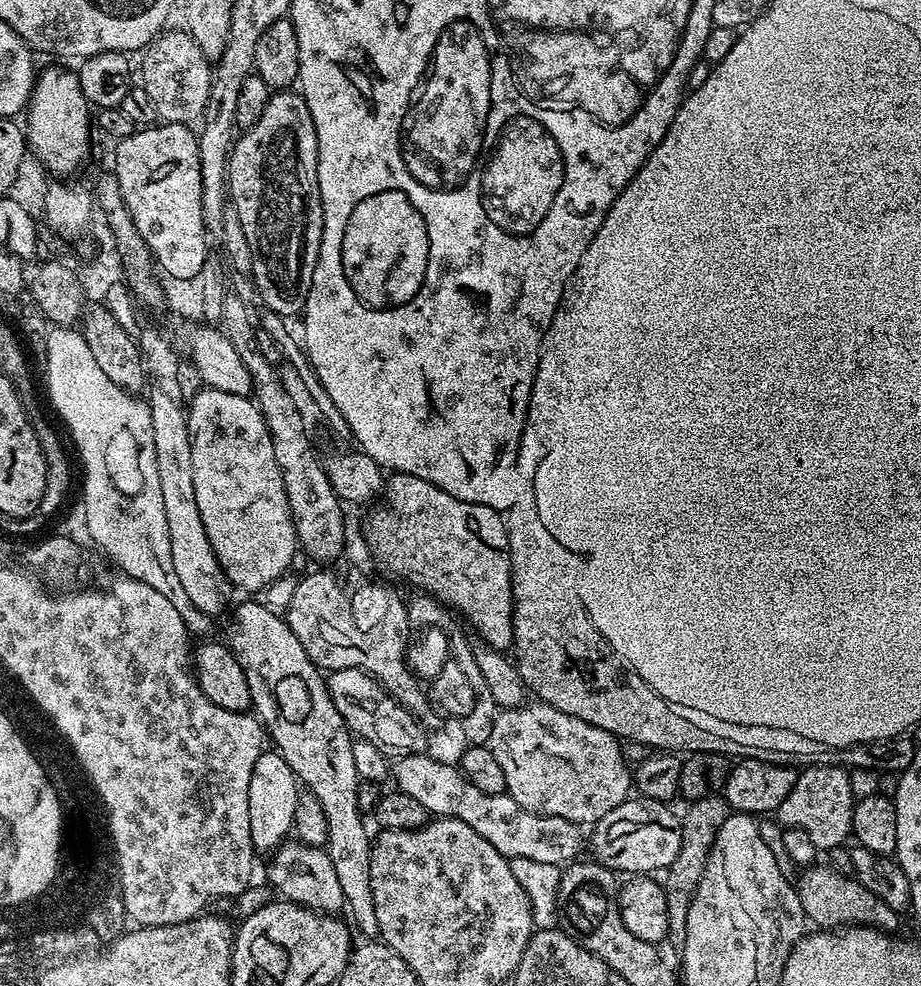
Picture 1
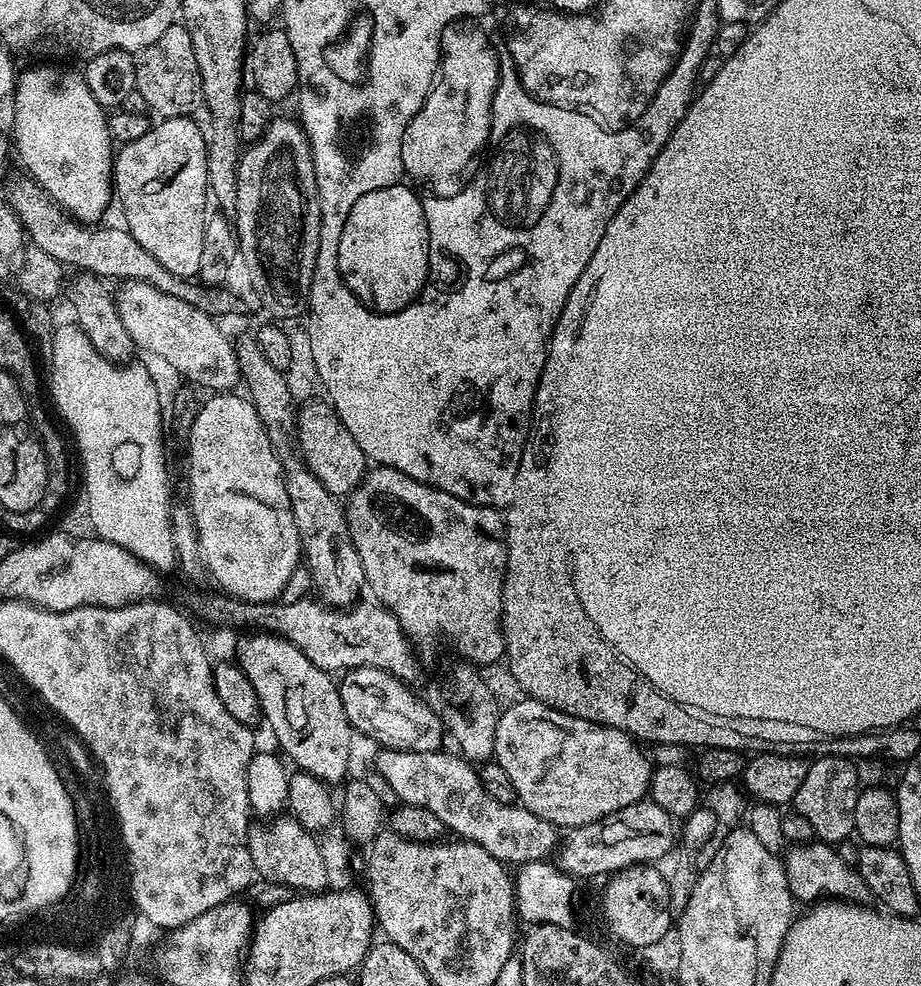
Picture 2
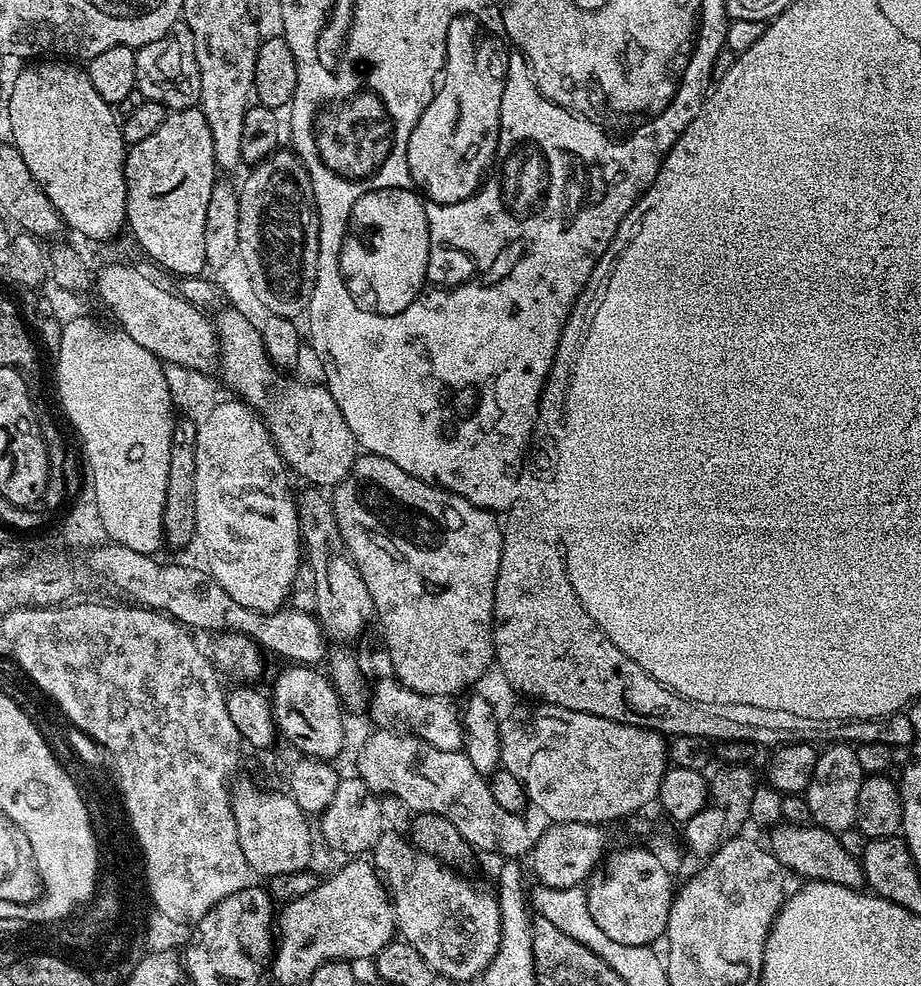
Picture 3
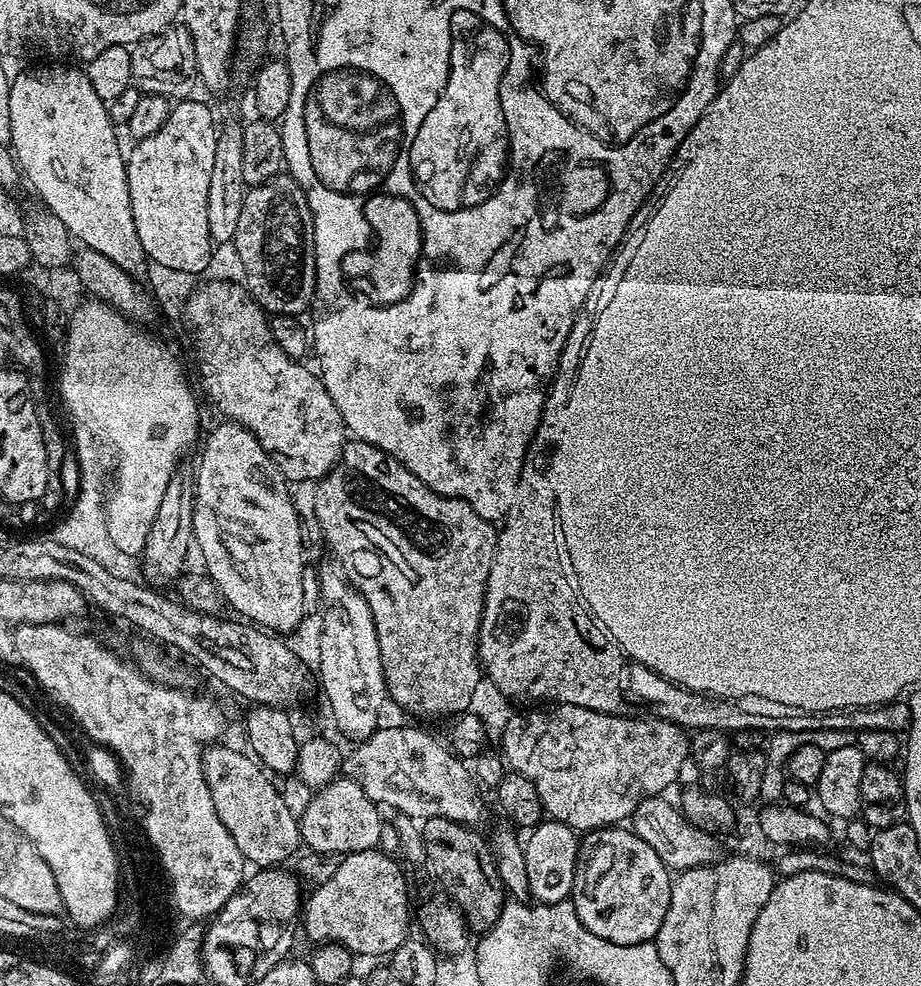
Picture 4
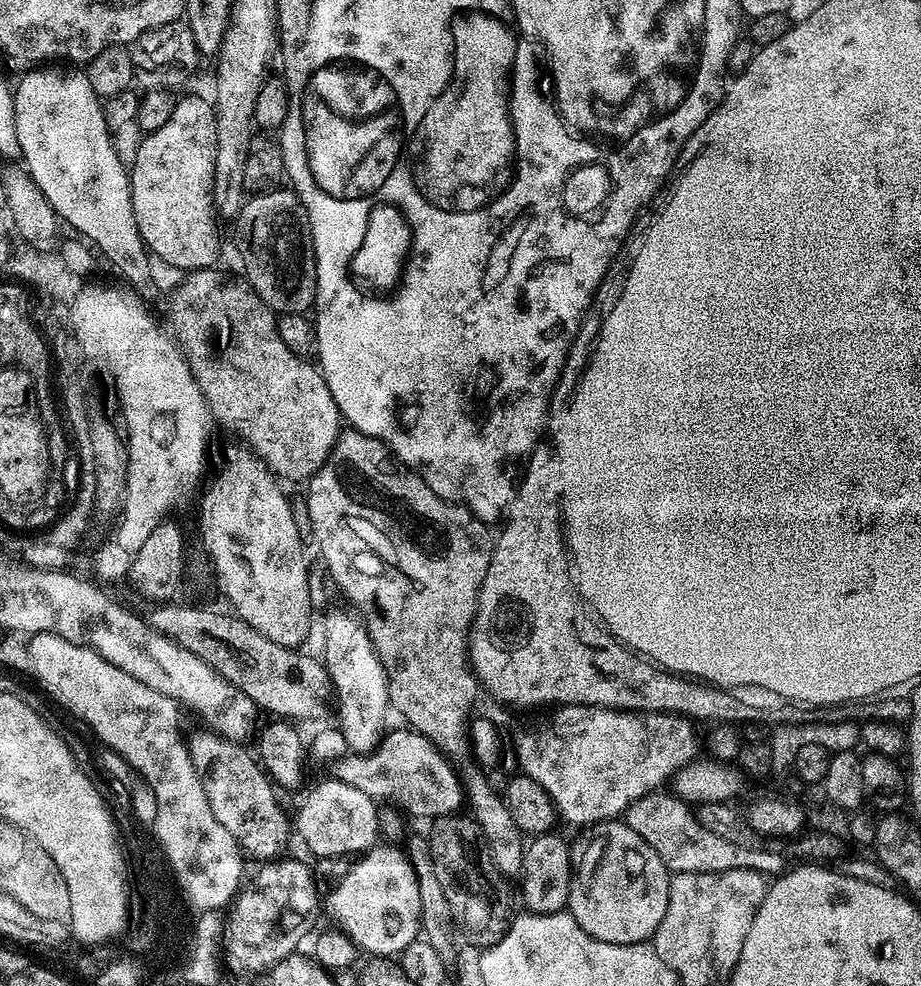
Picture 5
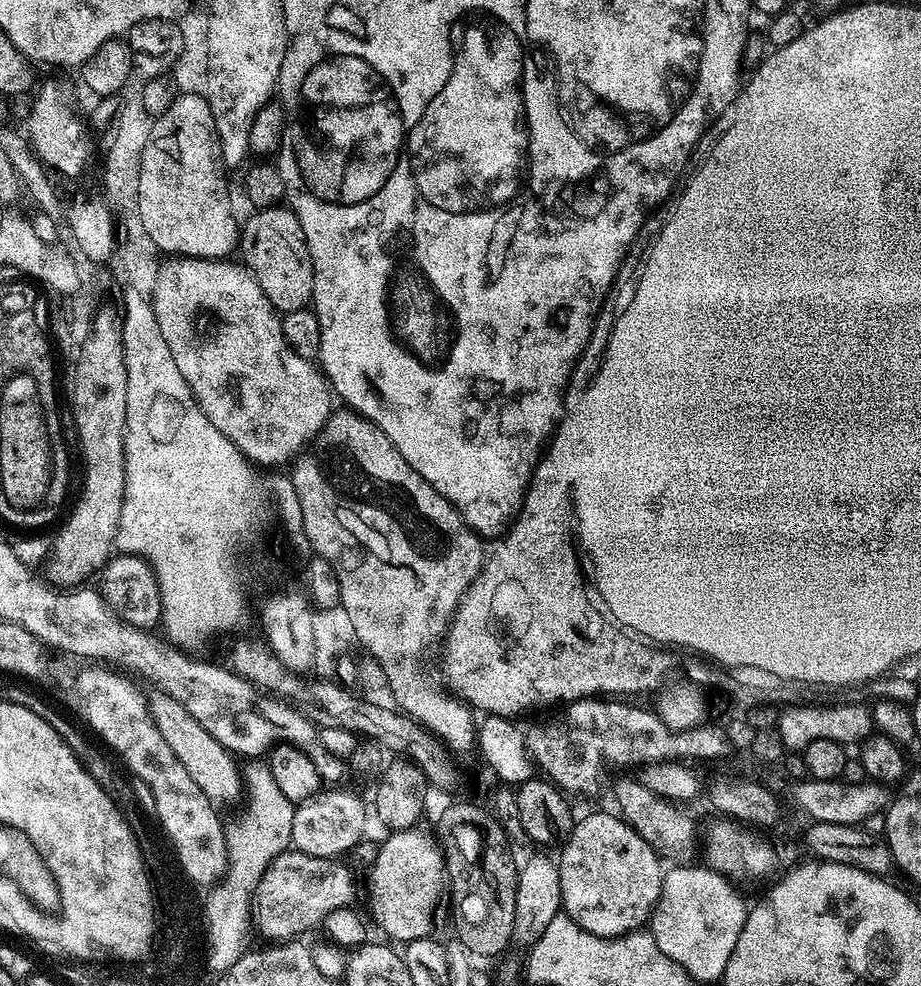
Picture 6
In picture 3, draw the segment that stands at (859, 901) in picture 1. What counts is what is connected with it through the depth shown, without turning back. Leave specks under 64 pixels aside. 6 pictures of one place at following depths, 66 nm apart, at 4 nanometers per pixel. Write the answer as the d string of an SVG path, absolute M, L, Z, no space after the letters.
M781 822L771 829L770 835L772 835L770 848L779 860L781 868L791 875L793 872L794 875L801 876L799 878L801 881L825 880L847 888L863 889L865 887L866 881L861 861L855 856L846 854L846 850L842 850L842 842L837 833L817 827L812 822L806 824Z

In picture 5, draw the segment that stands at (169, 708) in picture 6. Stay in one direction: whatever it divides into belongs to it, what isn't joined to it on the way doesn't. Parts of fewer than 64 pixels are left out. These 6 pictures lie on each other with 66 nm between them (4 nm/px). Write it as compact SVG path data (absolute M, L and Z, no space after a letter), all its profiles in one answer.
M203 730L198 733L191 747L191 762L200 779L203 782L203 790L206 793L206 800L210 805L210 810L214 813L214 818L218 819L235 840L239 842L241 849L249 856L256 857L257 860L269 860L279 855L278 850L286 840L286 832L290 830L290 824L276 802L276 790L272 782L268 779L267 773L259 765L259 761L249 752L244 750L244 746L237 741L227 740L217 736L210 730Z

